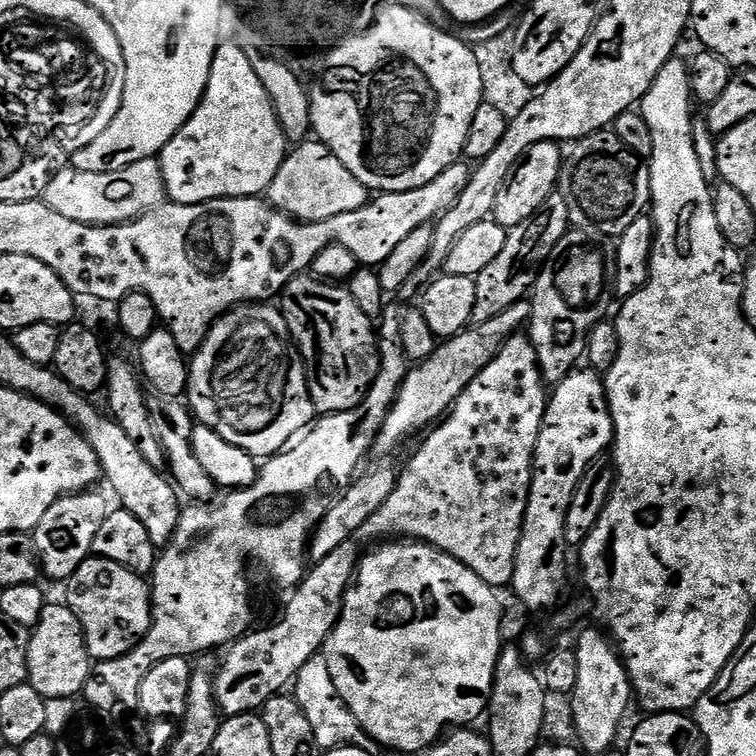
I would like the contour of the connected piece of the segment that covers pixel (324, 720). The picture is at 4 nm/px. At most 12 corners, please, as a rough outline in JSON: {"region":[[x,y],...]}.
{"region":[[322,654],[310,658],[294,681],[322,750],[376,741],[342,702]]}

